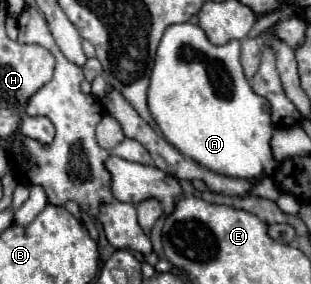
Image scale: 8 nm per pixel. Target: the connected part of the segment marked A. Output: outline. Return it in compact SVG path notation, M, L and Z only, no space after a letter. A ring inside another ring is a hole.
M190 22L166 28L152 68L148 108L164 138L208 170L232 178L272 174L278 162L270 156L270 104L248 84L240 66L240 42L214 46L200 26ZM202 58L208 58L208 70Z

